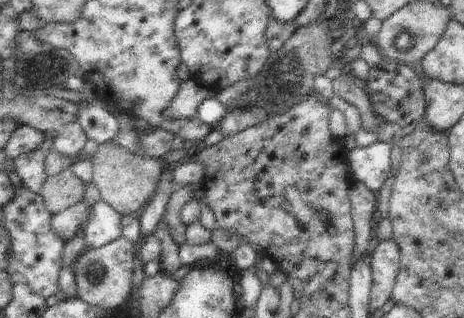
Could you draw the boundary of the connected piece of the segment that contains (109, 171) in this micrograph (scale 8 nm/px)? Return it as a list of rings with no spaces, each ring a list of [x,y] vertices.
[[[115,143],[99,145],[98,152],[92,157],[94,170],[93,184],[99,191],[101,200],[122,216],[138,216],[155,194],[157,185],[167,163],[164,159],[146,157],[131,153]]]

